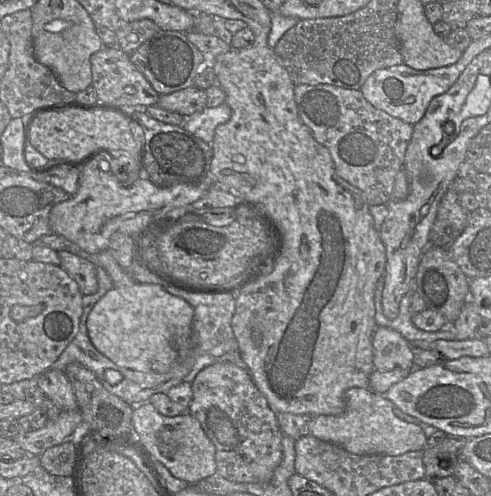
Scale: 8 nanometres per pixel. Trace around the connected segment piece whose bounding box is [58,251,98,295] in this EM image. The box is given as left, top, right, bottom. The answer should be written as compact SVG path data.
M60 251L58 254L60 266L76 281L82 295L96 293L98 290L97 266L68 251Z

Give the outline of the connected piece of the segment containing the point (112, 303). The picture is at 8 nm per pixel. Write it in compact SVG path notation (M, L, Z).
M153 283L111 288L87 319L92 345L115 365L147 373L165 373L190 349L193 307Z

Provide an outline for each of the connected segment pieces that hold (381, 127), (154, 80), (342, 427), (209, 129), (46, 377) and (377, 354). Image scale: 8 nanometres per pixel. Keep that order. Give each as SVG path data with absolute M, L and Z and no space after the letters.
M297 84L294 87L294 98L301 121L310 129L314 139L328 149L337 174L359 189L369 206L388 204L396 177L404 167L406 150L413 136L413 125L375 108L360 90L330 84Z
M161 30L129 56L131 62L142 72L159 95L170 94L193 86L195 76L209 61L188 40L184 32L173 30Z
M353 387L345 392L345 410L340 415L317 415L306 424L306 435L342 447L355 455L399 456L423 451L427 437L420 426L408 423L394 414L394 404L370 388Z
M223 103L217 107L206 107L201 112L184 116L182 127L192 135L211 145L217 126L231 118L231 108Z
M48 369L38 375L38 388L52 400L61 411L78 409L72 385L62 370Z
M377 327L373 336L373 353L375 370L414 369L412 343L391 328Z

